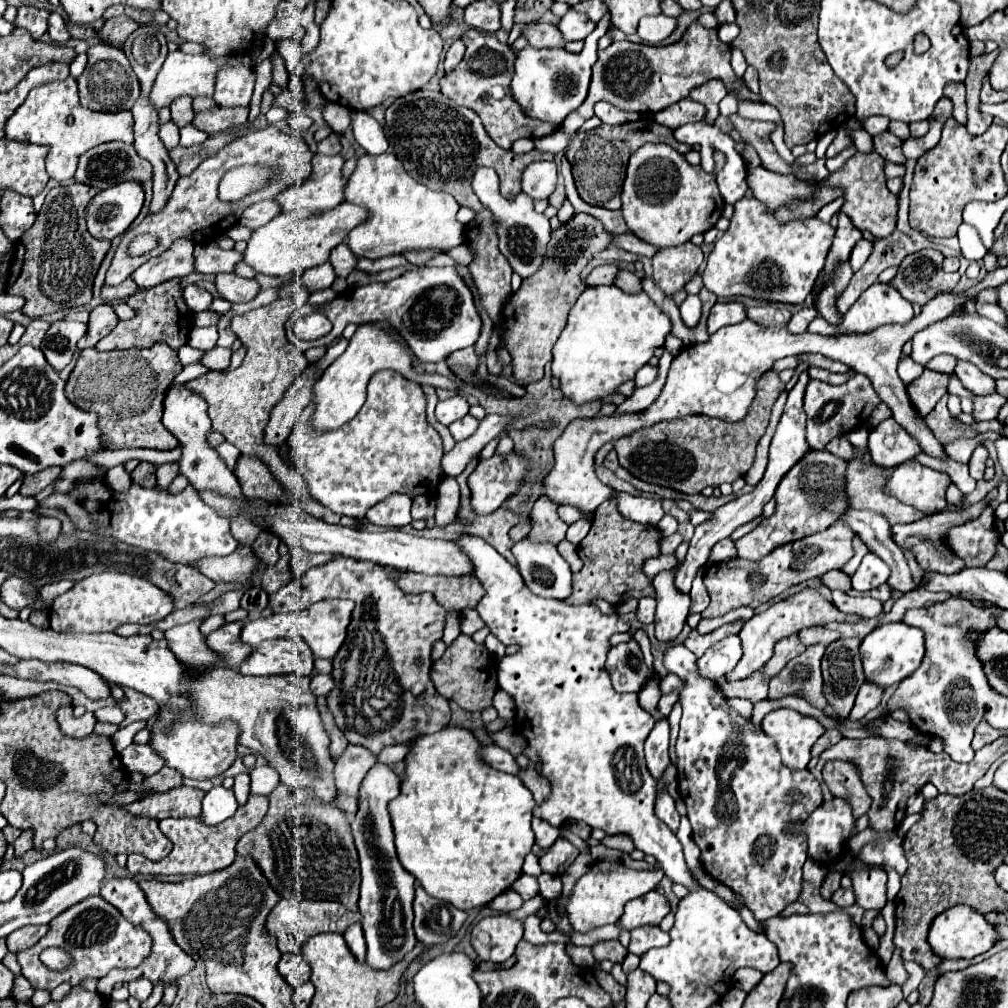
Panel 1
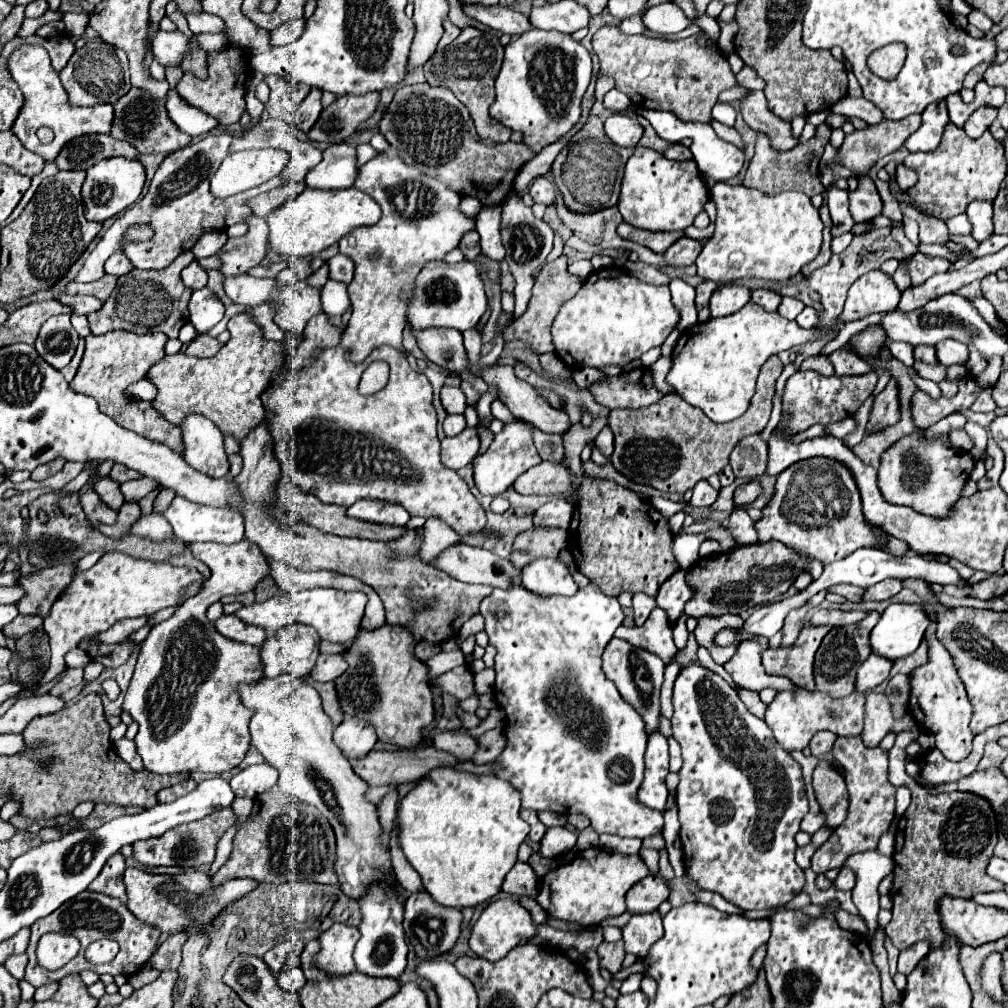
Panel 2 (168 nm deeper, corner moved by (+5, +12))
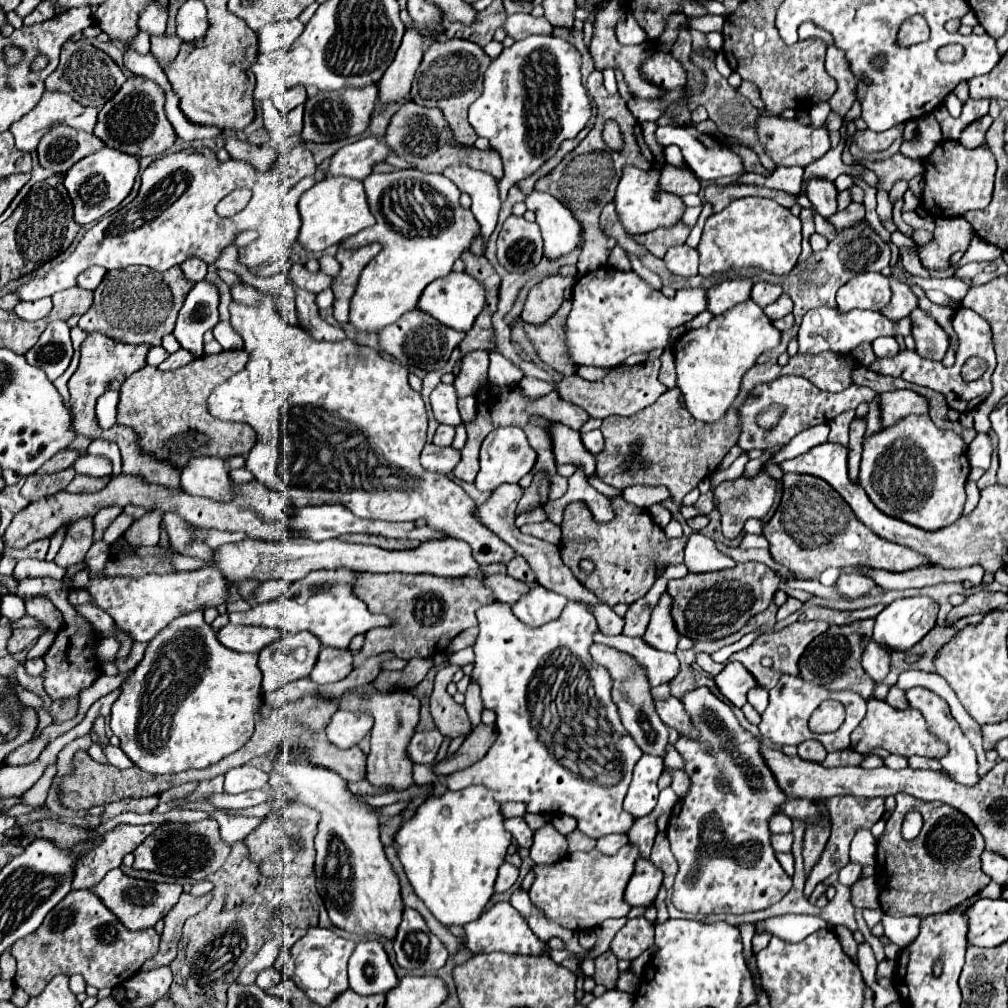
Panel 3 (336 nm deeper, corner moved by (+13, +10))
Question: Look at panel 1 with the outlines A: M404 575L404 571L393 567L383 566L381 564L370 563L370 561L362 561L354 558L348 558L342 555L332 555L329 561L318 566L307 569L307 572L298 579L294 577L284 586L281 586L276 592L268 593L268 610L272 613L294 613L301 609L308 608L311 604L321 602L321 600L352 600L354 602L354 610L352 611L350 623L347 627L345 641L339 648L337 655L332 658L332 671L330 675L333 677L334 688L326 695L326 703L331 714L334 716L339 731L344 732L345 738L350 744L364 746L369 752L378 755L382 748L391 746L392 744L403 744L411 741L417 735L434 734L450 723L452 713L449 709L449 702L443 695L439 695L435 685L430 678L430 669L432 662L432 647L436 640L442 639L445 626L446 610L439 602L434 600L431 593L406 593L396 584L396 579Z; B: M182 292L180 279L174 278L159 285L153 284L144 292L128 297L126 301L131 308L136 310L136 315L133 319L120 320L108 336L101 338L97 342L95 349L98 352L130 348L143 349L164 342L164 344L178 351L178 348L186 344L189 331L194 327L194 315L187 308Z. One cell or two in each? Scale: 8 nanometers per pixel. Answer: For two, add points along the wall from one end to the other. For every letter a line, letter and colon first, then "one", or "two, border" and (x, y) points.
A: one
B: one

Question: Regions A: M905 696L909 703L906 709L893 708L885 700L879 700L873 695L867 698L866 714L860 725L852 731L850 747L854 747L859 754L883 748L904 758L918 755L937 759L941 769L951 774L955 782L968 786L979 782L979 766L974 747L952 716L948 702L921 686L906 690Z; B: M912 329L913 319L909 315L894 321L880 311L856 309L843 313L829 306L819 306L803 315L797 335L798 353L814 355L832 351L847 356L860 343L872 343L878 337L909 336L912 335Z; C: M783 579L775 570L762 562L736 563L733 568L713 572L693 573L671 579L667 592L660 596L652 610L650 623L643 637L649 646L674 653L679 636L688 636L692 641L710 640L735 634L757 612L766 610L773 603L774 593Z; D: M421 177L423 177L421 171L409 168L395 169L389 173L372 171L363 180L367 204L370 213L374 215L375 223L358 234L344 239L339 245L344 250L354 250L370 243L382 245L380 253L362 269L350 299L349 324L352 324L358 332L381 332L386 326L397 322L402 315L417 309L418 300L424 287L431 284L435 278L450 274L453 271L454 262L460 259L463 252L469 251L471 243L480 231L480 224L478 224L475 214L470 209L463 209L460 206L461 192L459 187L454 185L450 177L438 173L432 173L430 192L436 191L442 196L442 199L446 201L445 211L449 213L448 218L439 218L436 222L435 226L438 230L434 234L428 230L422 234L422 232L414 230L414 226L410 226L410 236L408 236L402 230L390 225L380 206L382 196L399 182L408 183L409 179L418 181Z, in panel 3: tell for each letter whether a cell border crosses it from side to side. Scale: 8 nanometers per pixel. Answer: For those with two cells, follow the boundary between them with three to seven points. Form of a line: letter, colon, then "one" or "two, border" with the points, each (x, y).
A: two, border (909, 707), (919, 711), (927, 729), (946, 745), (946, 753), (936, 758)
B: one
C: two, border (667, 592), (673, 597), (671, 617), (675, 628), (681, 634)
D: one

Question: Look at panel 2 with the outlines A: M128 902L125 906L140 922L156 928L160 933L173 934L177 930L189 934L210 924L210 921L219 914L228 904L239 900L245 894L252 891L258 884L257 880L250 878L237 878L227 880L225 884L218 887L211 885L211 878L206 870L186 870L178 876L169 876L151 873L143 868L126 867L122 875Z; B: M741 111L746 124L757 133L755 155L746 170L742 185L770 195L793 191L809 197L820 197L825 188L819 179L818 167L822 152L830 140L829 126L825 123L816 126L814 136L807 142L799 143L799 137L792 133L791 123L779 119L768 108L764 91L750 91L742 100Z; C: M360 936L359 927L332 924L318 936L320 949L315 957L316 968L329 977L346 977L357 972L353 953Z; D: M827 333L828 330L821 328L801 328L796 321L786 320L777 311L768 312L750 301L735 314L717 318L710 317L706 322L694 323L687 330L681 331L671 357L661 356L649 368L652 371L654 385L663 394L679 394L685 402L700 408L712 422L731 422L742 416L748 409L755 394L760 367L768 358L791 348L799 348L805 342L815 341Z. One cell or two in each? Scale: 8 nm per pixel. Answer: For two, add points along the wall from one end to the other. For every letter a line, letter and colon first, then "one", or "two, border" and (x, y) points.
A: one
B: two, border (757, 133), (763, 134), (769, 144), (778, 151), (788, 150), (798, 142)
C: one
D: two, border (671, 357), (669, 372), (665, 379), (674, 388), (675, 392)

